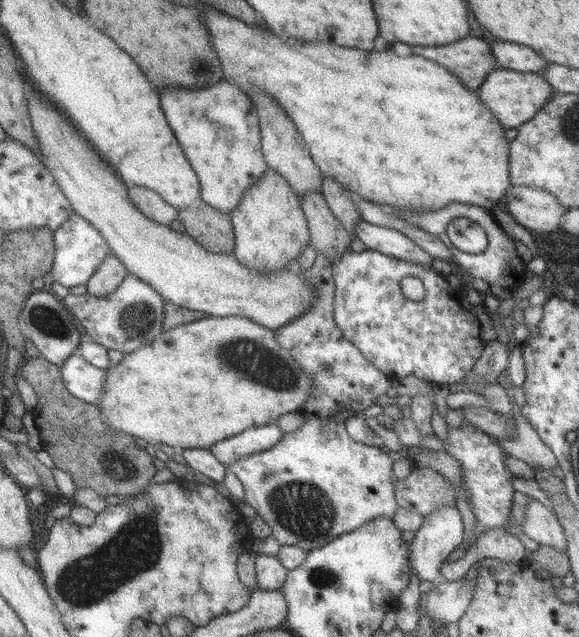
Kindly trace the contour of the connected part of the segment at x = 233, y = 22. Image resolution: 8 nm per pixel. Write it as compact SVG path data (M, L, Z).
M202 4L203 23L206 25L207 35L211 45L218 53L218 59L222 64L223 76L231 78L236 86L239 86L247 95L253 92L265 92L271 96L279 106L287 112L287 115L303 136L306 146L310 149L313 161L318 165L323 176L330 176L337 180L355 197L384 205L397 210L409 208L413 212L423 212L444 208L453 202L462 204L474 204L482 208L494 208L502 196L509 191L513 184L510 182L509 148L510 143L505 139L505 131L499 120L492 114L489 108L479 99L478 91L468 90L462 86L459 78L440 66L433 60L426 60L420 56L396 56L394 52L368 52L368 50L356 50L356 48L342 48L338 44L326 44L326 42L304 42L298 38L289 36L281 37L272 29L253 27L228 13L215 9L213 6Z

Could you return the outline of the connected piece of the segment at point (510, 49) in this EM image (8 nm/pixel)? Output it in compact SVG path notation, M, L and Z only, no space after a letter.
M498 40L498 42L494 41L490 44L490 49L502 69L540 73L548 64L538 53L534 53L532 48L526 48L520 44Z

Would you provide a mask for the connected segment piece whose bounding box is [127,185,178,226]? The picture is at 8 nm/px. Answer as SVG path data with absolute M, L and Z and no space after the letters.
M131 185L128 187L127 192L134 207L150 220L169 226L177 219L178 208L174 208L166 201L162 201L162 197L153 190Z

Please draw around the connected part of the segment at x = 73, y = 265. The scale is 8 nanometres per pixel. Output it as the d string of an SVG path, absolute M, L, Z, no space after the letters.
M75 212L70 215L70 218L62 226L52 233L55 244L55 255L51 274L54 280L62 284L62 286L67 286L68 288L72 288L72 286L84 286L94 272L96 272L96 269L109 256L113 255L109 244L100 234L100 231Z

